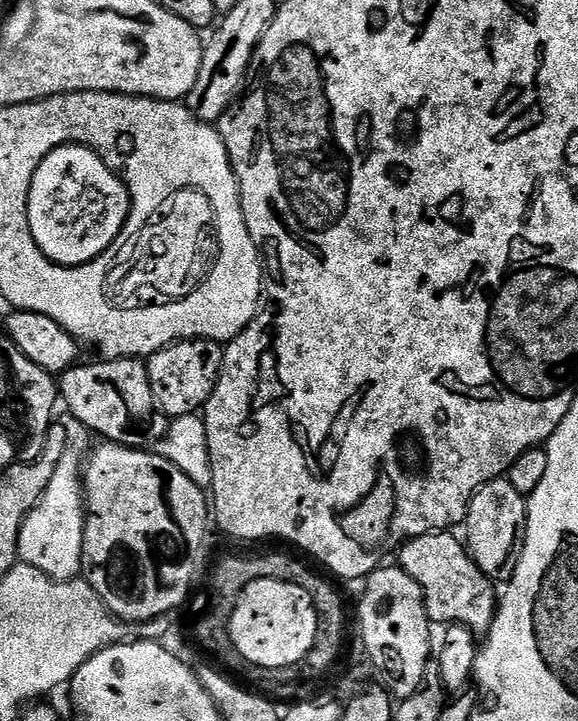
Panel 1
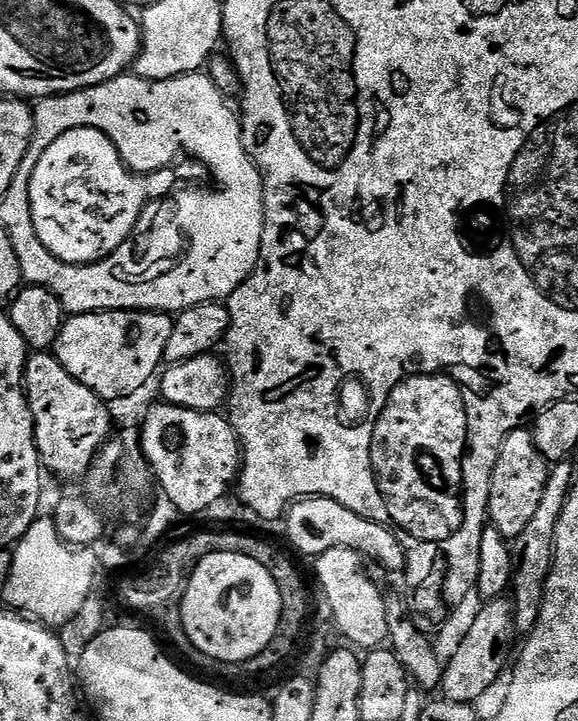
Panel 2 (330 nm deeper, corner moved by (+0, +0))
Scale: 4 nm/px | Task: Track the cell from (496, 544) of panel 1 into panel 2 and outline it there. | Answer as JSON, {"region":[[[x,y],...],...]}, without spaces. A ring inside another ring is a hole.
{"region":[[[527,427],[516,428],[506,442],[502,442],[502,450],[498,454],[498,462],[494,462],[494,474],[490,478],[488,520],[506,541],[516,541],[518,534],[522,534],[522,529],[534,518],[546,490],[549,467],[549,461],[545,460],[538,446],[534,446],[534,438]]]}

